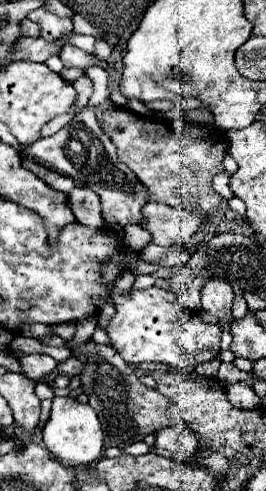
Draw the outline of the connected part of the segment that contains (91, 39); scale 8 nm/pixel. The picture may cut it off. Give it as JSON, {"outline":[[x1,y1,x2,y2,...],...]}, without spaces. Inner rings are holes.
{"outline":[[81,34,73,36,73,44,87,50,87,52,91,52,91,54,95,52,95,40,97,40,95,36,81,36]]}

